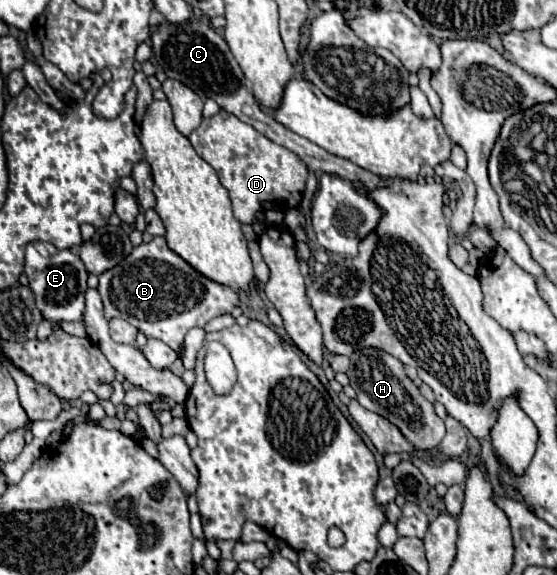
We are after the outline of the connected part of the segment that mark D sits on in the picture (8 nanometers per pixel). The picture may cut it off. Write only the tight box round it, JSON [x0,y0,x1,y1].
[189,111,309,225]

